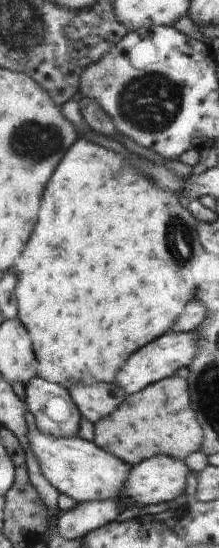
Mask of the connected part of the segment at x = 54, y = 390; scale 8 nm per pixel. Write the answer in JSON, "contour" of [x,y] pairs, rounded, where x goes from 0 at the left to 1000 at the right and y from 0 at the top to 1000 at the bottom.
{"contour":[[[155,686],[114,703],[110,732],[123,746],[155,757],[183,788],[260,797],[311,799],[356,796],[370,754],[329,728],[324,717],[279,703]]]}

